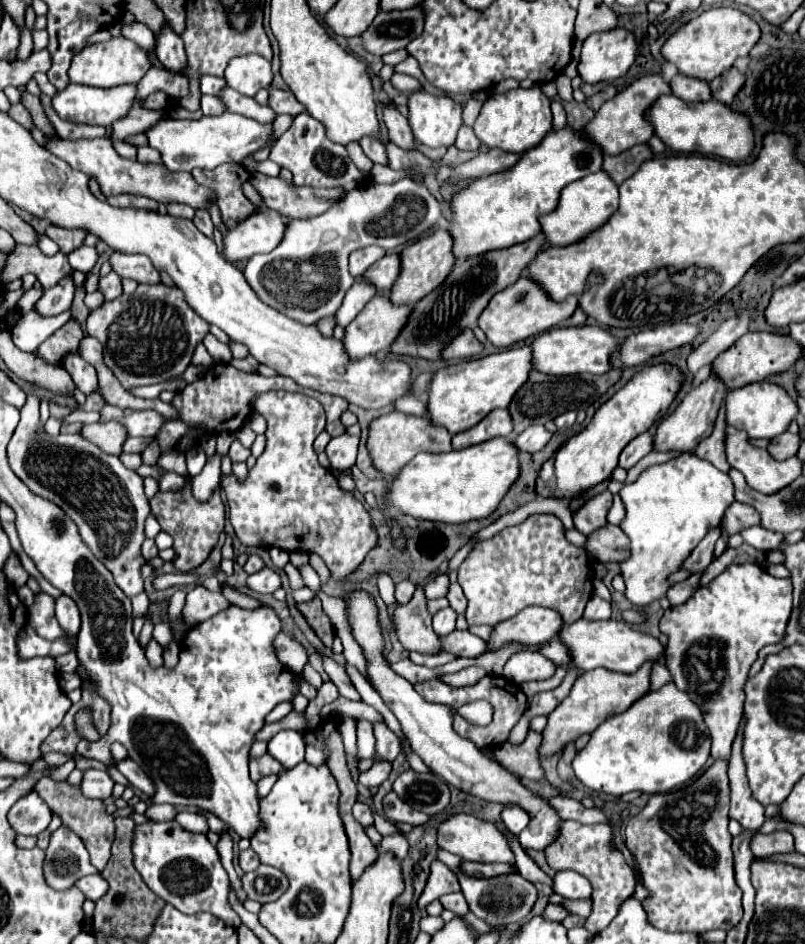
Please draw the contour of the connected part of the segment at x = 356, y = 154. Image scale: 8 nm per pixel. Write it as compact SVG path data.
M349 143L346 146L346 149L350 159L356 164L356 166L366 174L370 175L373 163L368 159L368 157L366 157L359 143Z

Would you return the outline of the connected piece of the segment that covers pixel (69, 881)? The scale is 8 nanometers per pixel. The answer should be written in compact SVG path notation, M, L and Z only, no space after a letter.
M66 825L58 827L50 835L50 845L46 849L44 859L46 883L52 889L62 891L74 887L74 883L80 877L90 873L96 873L96 869L90 865L90 857L82 839Z

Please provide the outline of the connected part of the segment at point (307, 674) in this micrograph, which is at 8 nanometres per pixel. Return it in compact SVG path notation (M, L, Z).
M306 663L306 665L304 665L304 669L302 669L302 677L304 677L304 681L306 681L306 683L310 683L310 685L312 685L312 687L316 687L316 689L322 685L322 677L312 669L312 665L310 665L310 663Z

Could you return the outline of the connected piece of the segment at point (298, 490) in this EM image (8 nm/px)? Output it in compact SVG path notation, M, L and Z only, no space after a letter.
M270 391L254 401L254 411L268 421L266 451L258 457L254 469L248 471L246 483L240 483L234 475L222 475L220 481L228 497L236 535L246 545L318 553L332 577L344 579L376 547L378 533L362 501L342 491L336 477L318 463L312 443L326 425L322 403L302 393Z

